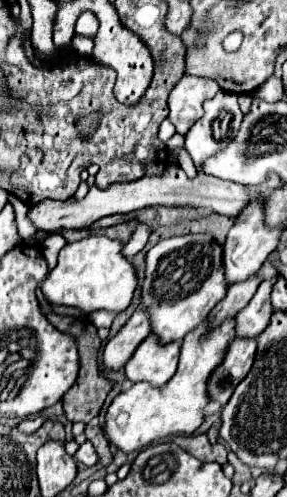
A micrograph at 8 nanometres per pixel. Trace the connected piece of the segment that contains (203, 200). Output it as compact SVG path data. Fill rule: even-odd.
M169 154L169 162L165 168L165 174L141 178L135 182L119 182L113 184L105 190L93 186L89 194L83 200L69 198L65 202L55 202L55 200L43 200L41 204L35 204L29 208L29 220L37 226L37 230L45 232L55 232L59 228L83 228L93 224L99 218L113 216L113 214L129 214L139 208L147 206L189 206L189 208L209 208L217 214L225 214L235 218L243 208L245 202L249 202L249 194L245 192L247 186L235 184L235 182L225 182L213 176L197 176L197 178L187 178L187 174L173 164L173 158Z

